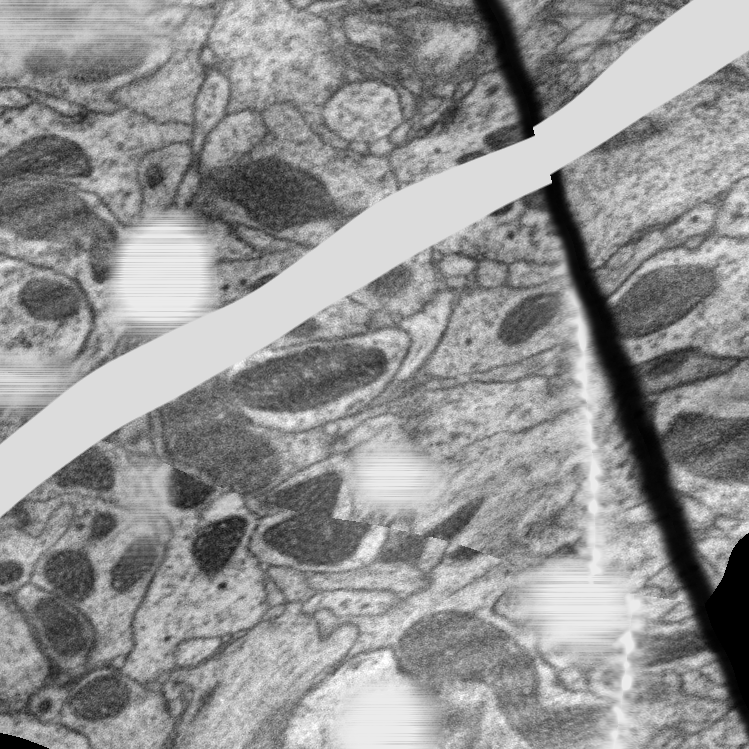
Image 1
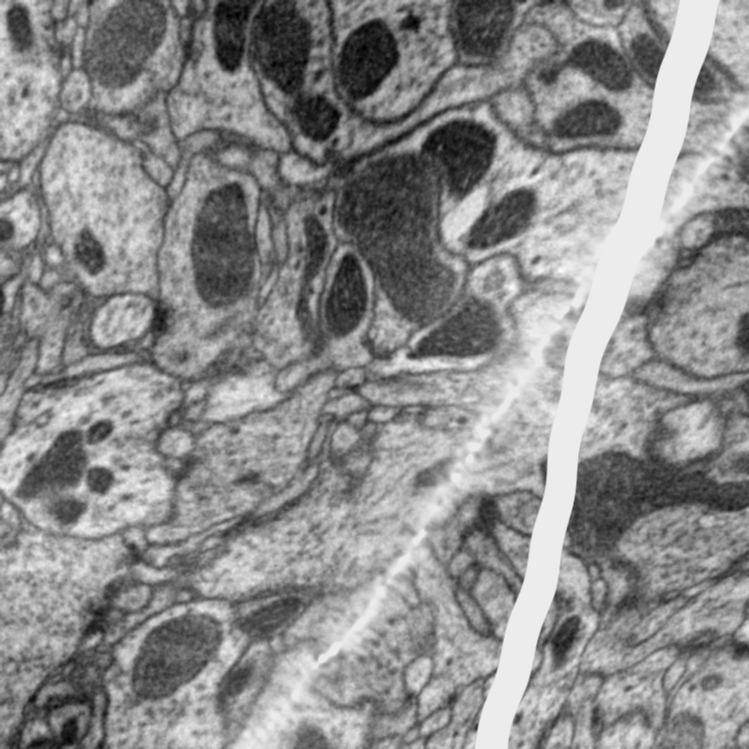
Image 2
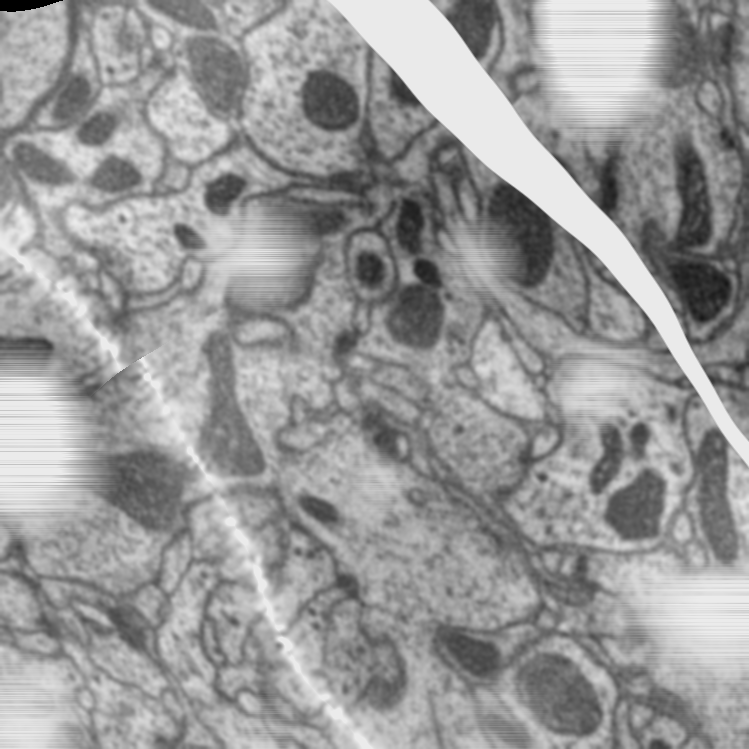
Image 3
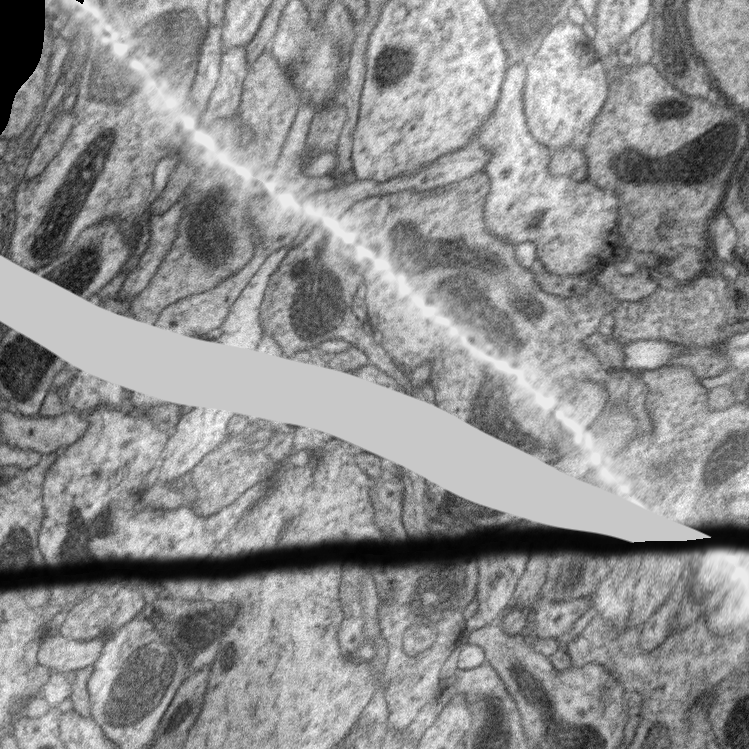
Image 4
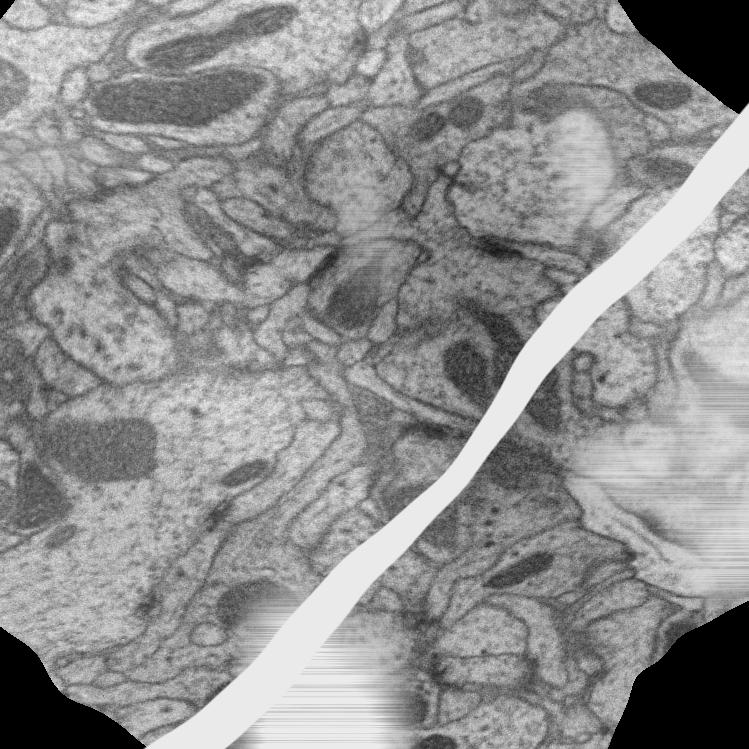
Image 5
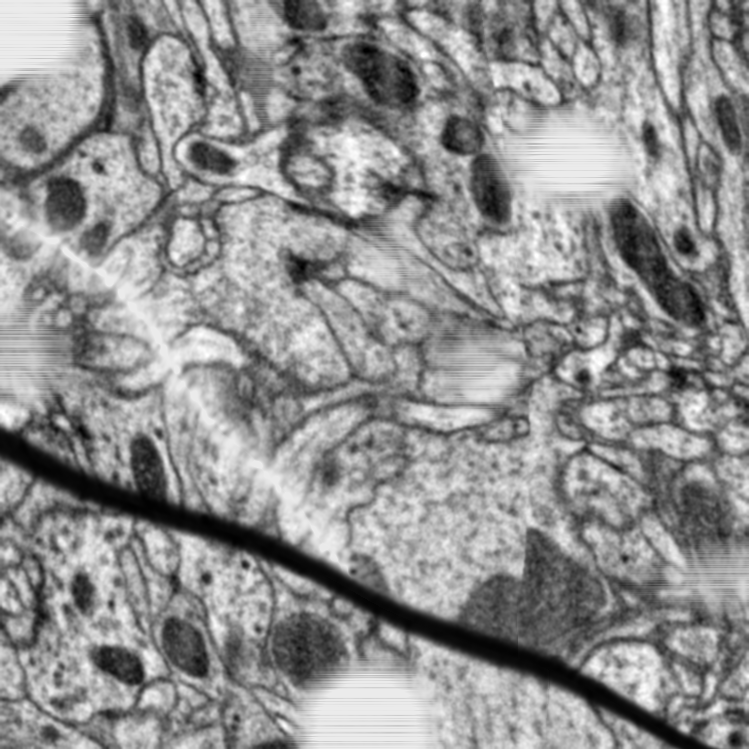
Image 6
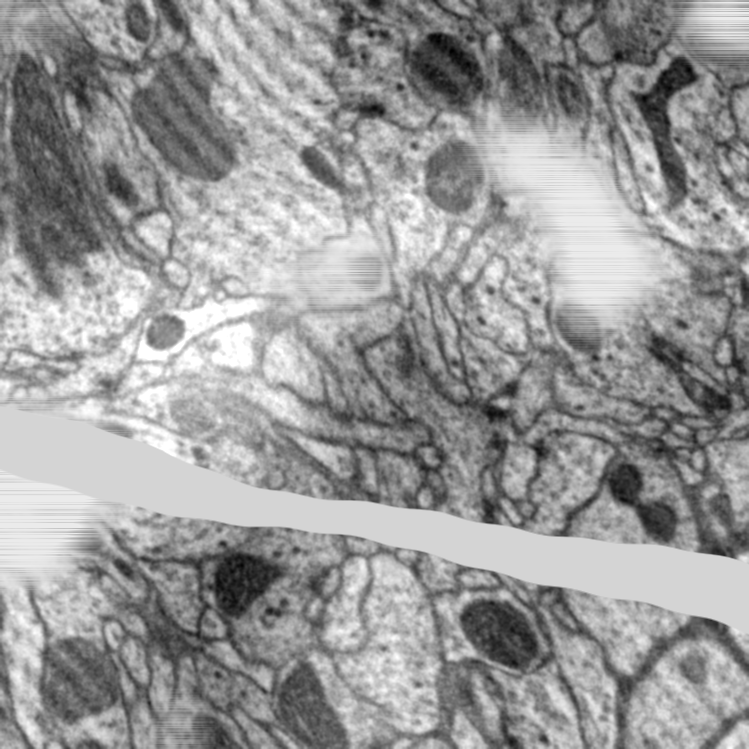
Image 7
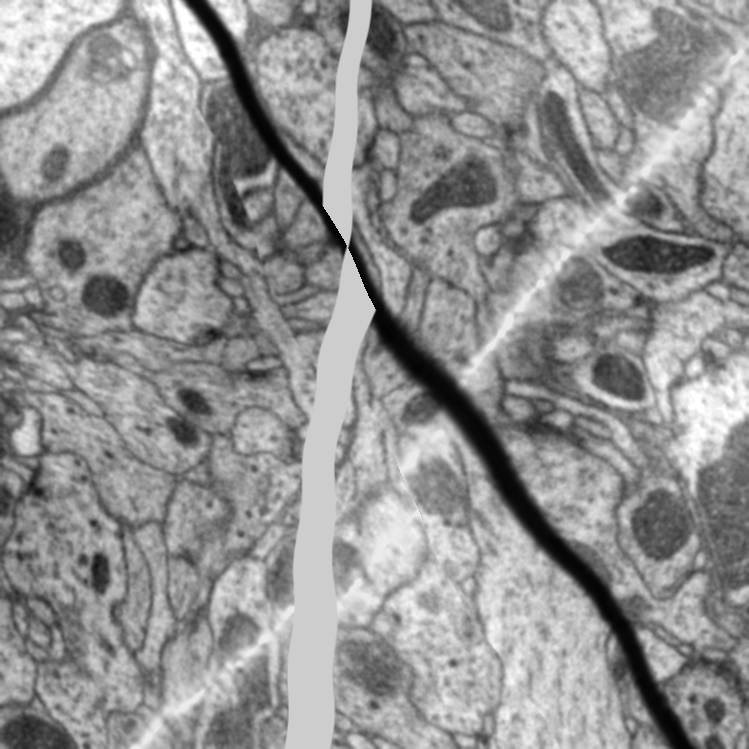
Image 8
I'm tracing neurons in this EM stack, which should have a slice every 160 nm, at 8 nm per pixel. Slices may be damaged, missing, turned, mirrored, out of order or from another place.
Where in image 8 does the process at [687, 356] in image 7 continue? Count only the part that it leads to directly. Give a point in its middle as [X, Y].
[129, 487]

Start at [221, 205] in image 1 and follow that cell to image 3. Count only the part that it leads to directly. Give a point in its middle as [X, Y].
[526, 230]

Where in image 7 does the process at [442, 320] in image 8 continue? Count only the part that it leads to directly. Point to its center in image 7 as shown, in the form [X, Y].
[287, 358]

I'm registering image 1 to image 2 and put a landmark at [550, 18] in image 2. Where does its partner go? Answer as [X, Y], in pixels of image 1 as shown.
[57, 512]

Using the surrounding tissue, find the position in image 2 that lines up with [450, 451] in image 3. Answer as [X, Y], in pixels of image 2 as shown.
[275, 455]

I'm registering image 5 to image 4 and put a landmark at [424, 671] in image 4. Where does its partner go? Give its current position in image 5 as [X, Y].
[211, 660]

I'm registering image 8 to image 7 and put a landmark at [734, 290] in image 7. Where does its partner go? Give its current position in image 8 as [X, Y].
[29, 461]

